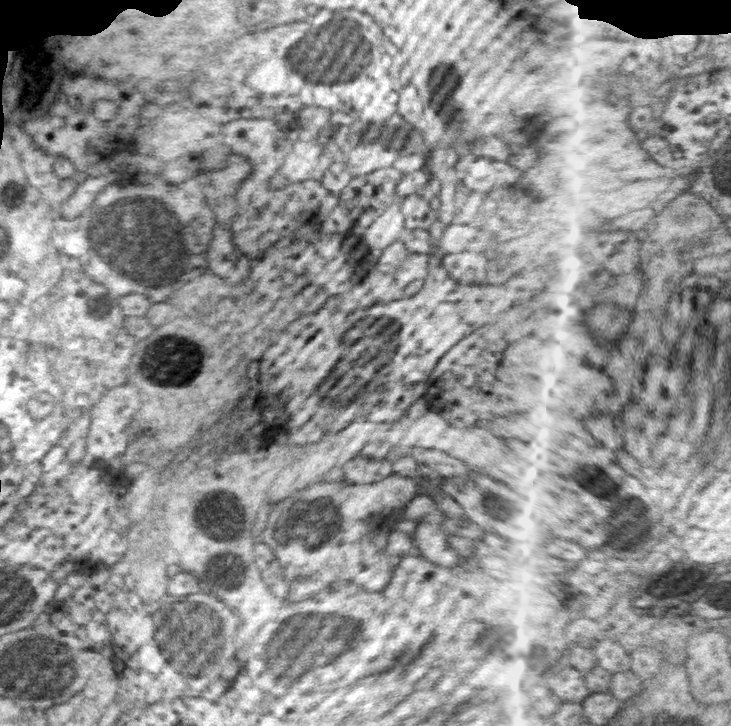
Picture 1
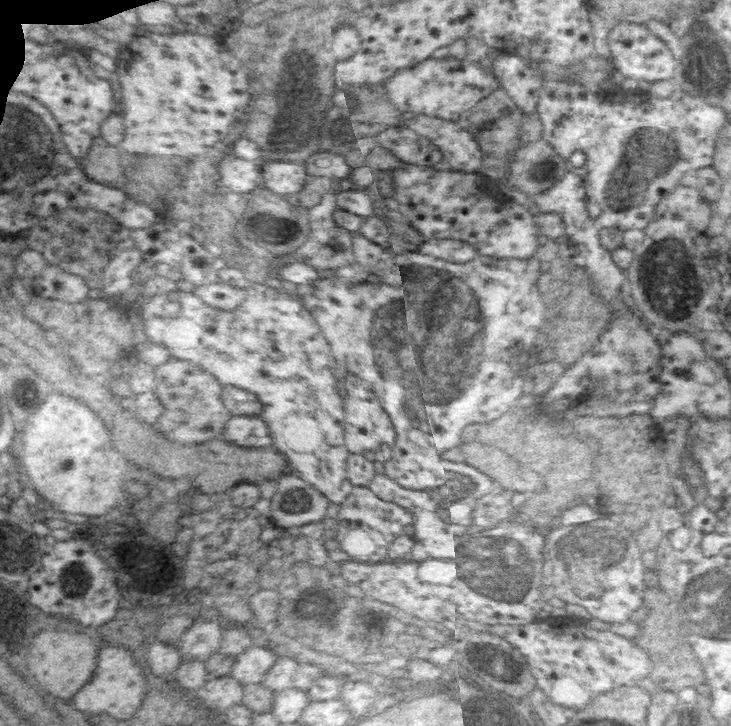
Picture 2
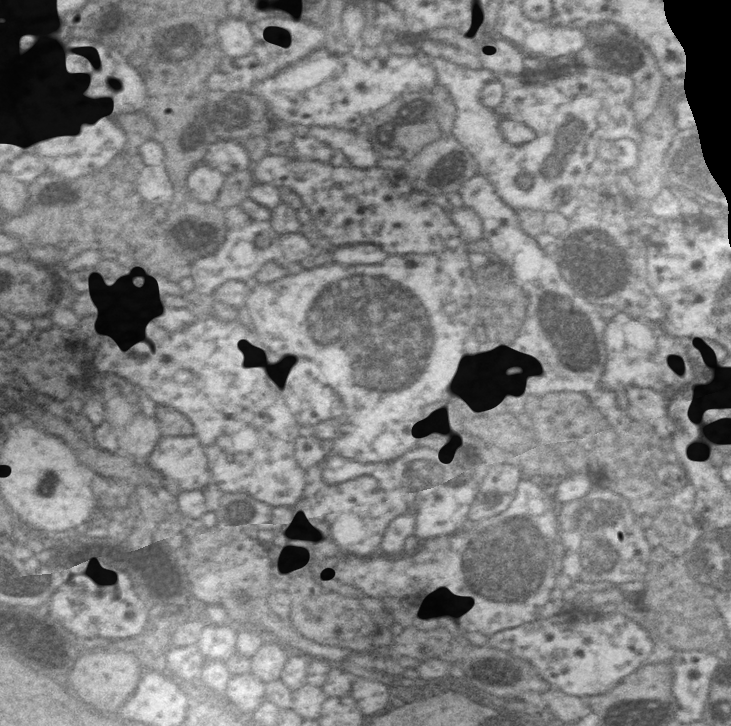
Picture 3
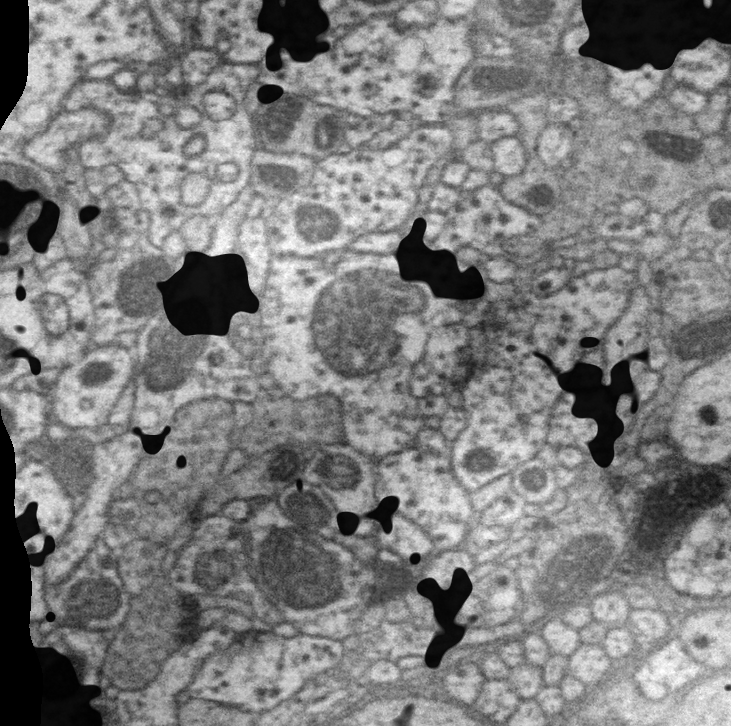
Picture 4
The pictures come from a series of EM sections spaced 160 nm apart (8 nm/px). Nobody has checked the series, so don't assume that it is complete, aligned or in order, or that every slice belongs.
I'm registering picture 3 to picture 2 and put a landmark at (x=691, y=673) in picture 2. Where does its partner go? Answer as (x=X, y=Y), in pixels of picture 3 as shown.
(x=729, y=632)

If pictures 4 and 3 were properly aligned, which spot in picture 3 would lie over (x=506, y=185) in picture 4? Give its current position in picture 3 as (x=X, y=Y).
(x=211, y=219)

